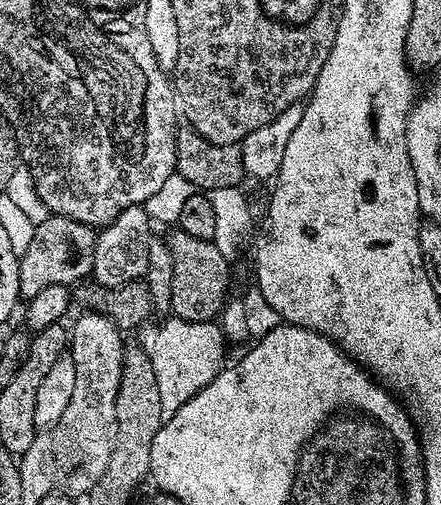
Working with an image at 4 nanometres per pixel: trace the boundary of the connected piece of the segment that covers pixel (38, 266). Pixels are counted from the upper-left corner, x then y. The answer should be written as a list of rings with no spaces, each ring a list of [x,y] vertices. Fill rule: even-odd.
[[[51,214],[44,223],[35,227],[32,242],[28,242],[28,250],[24,250],[24,254],[18,257],[19,297],[27,301],[36,298],[36,294],[40,294],[40,290],[47,286],[74,286],[85,281],[94,271],[95,254],[95,229],[67,216]]]

